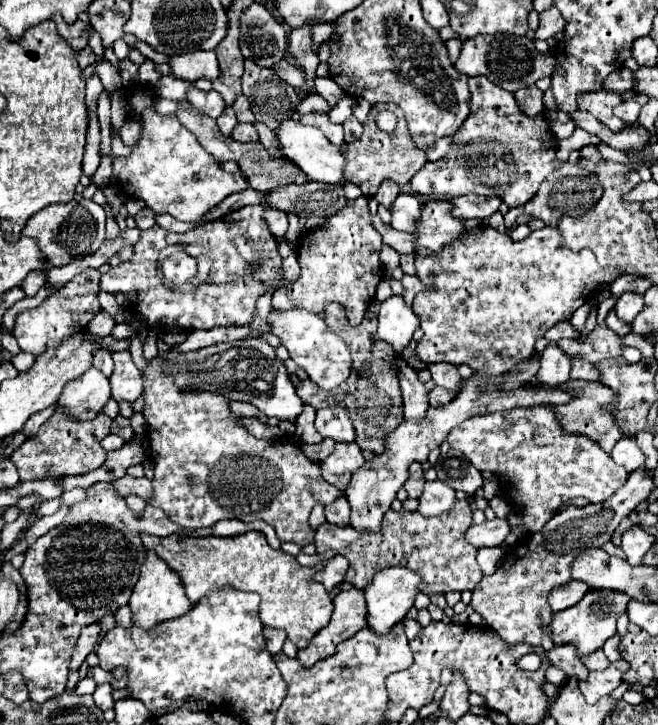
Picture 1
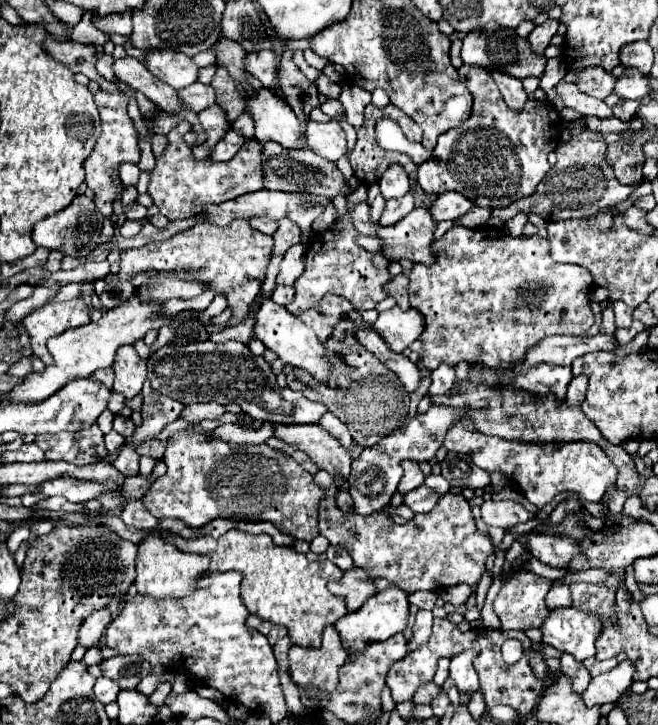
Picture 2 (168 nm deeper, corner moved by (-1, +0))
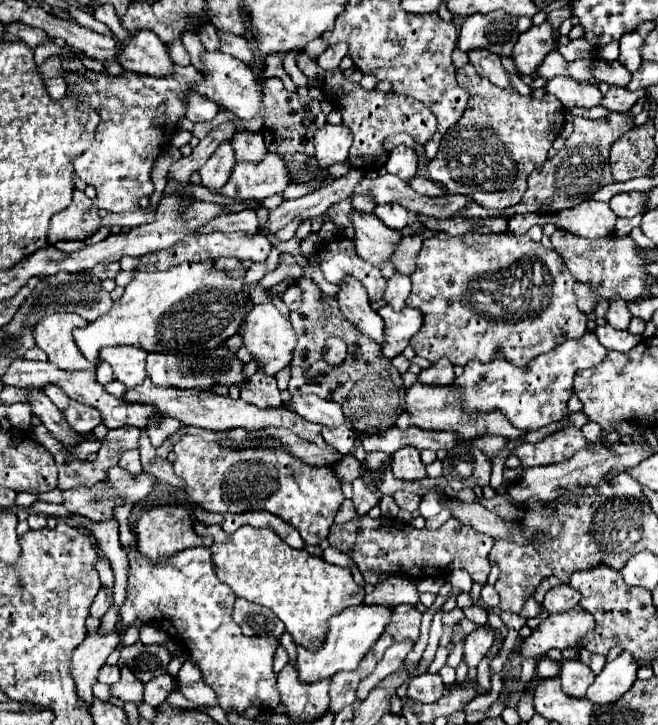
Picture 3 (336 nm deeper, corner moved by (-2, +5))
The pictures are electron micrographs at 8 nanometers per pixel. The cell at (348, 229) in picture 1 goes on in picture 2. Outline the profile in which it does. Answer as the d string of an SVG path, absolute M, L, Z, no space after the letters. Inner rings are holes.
M360 184L360 188L356 188L348 198L348 212L342 218L338 218L332 228L314 236L315 243L306 252L306 268L302 276L294 282L296 296L286 306L290 314L298 316L302 314L302 310L310 310L310 306L316 306L318 298L324 298L326 294L338 294L342 298L348 298L358 312L370 310L380 300L386 298L384 286L388 280L392 280L388 272L388 262L382 254L370 254L356 242L360 234L358 230L354 230L354 224L350 218L350 214L354 212L354 206L360 202L366 202L366 192L368 188Z

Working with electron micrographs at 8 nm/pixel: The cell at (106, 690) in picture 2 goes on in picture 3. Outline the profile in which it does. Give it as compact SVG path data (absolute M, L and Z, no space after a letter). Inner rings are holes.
M103 665L103 667L99 669L97 681L107 683L107 685L117 683L117 681L119 681L119 667L117 667L117 665Z

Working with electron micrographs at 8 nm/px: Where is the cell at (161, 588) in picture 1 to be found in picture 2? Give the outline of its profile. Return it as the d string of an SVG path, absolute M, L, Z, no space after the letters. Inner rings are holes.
M158 532L148 534L138 546L136 556L136 588L138 594L146 594L150 598L182 598L194 590L194 582L202 578L202 572L208 570L210 558L200 554L184 554L172 544L166 544Z

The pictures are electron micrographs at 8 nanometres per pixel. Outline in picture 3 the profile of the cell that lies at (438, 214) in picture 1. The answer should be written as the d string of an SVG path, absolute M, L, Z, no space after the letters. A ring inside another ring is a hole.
M355 211L351 215L351 223L355 229L353 243L359 257L373 265L381 265L391 259L397 243L401 241L399 231L383 225L383 221L379 221L373 213Z

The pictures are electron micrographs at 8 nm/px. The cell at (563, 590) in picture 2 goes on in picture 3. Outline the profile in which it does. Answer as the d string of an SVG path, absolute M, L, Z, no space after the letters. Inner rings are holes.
M557 585L557 587L547 591L543 607L549 613L563 613L563 611L573 609L575 605L579 605L579 599L581 599L579 591L571 589L569 585Z

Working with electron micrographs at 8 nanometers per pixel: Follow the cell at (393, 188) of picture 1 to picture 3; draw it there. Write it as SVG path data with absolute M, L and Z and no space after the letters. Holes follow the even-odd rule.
M399 145L389 153L385 167L391 175L397 175L401 179L411 179L417 173L417 153L407 145Z

